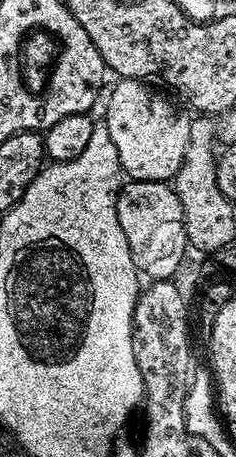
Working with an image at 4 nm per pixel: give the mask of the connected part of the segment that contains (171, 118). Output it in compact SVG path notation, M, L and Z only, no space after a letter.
M119 79L116 84L109 95L103 122L117 148L122 172L134 181L170 182L183 164L192 116L140 79Z

